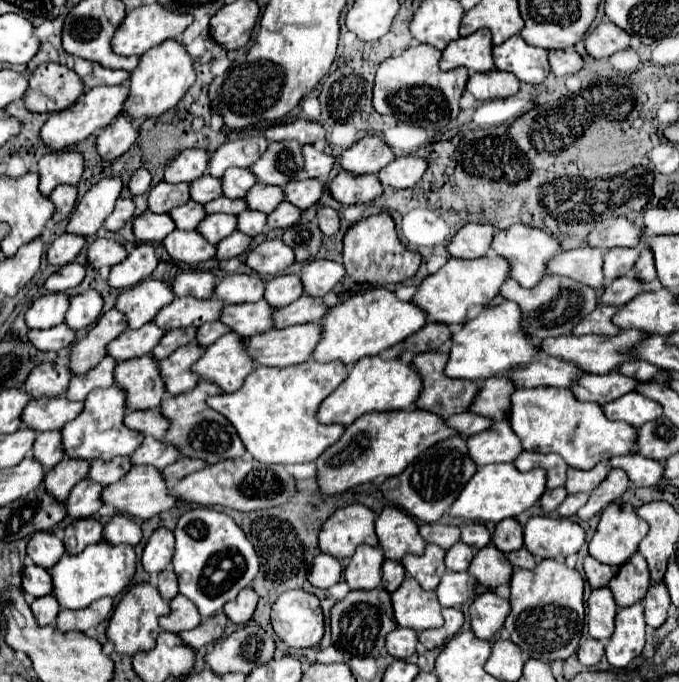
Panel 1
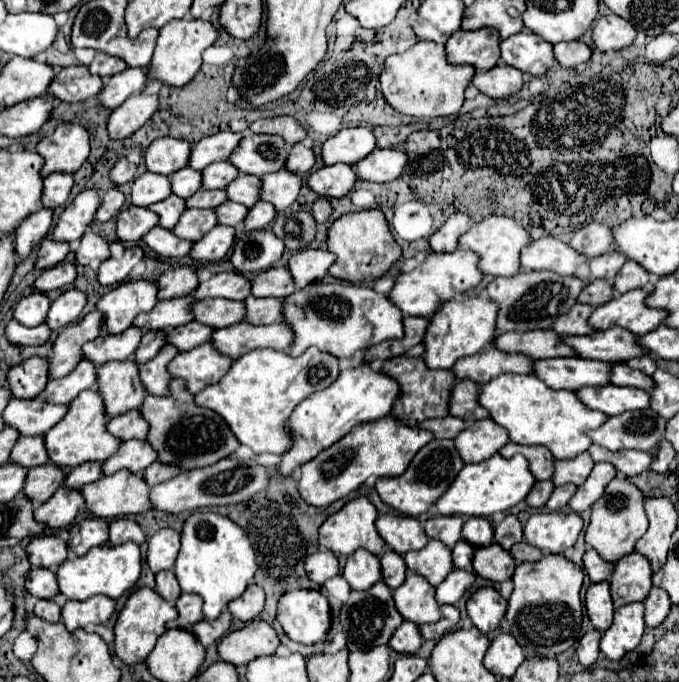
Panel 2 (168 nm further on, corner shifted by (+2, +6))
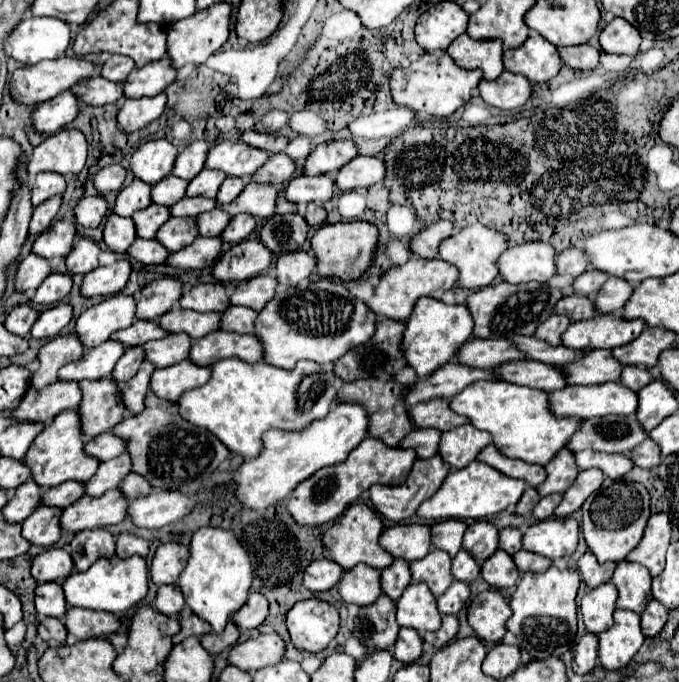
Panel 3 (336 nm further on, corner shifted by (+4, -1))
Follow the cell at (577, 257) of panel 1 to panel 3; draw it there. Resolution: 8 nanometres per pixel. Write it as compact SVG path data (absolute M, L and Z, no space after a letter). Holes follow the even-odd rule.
M526 242L522 246L510 246L498 260L500 274L510 284L520 282L548 282L552 276L556 276L556 250L546 242Z

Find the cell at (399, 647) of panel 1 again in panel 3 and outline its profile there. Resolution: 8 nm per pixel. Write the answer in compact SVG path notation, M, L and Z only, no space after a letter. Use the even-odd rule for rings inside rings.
M400 628L394 648L396 648L394 654L396 660L400 660L402 664L412 664L422 654L422 638L414 628Z

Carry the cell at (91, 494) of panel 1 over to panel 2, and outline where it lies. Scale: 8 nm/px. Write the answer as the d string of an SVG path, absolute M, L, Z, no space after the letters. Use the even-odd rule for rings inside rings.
M60 487L46 503L34 507L34 519L50 529L64 529L74 521L82 503L84 497L80 491Z

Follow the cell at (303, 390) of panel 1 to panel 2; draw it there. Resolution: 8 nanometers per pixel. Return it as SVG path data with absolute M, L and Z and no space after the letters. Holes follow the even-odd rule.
M316 347L306 349L300 357L288 357L286 353L278 353L274 349L252 349L250 353L244 353L242 357L232 361L232 369L226 373L226 377L222 377L222 381L218 381L218 385L208 385L206 389L198 391L194 395L194 403L218 413L230 425L236 439L242 445L248 445L254 453L282 455L292 445L290 435L286 433L288 431L286 421L294 411L294 407L300 401L304 401L310 393L326 389L336 377L338 377L338 359L328 353L322 353Z

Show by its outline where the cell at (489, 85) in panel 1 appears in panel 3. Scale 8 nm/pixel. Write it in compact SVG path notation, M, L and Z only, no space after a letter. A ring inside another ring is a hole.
M502 72L496 80L480 80L478 90L486 104L500 110L512 110L524 106L532 92L528 80L512 72Z

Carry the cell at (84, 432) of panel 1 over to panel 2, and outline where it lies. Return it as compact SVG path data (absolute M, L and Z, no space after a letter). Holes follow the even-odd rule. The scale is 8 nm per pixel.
M88 389L82 391L70 405L68 413L64 415L62 421L58 421L46 435L44 435L44 445L48 451L50 463L54 463L60 469L74 469L86 461L106 461L118 451L118 445L122 443L114 435L106 431L106 413L102 407L102 397L98 391Z

